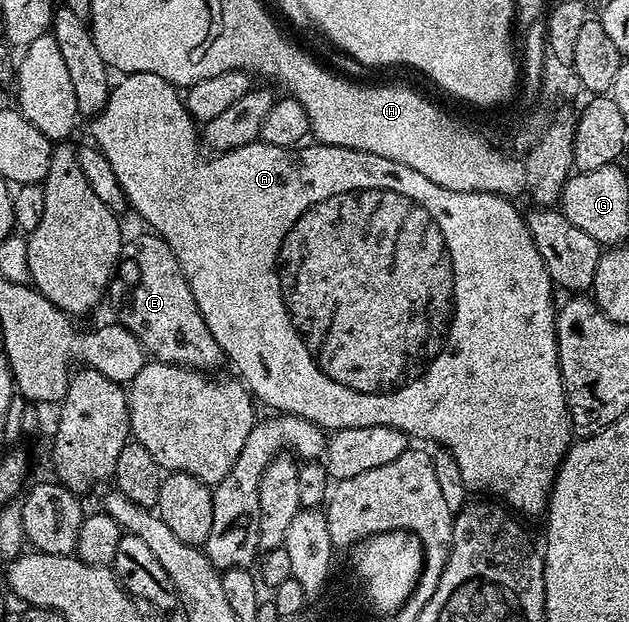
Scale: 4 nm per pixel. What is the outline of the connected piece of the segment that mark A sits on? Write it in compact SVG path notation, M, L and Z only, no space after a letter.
M139 72L138 74L126 74L120 79L122 82L112 87L109 92L107 104L97 113L96 118L92 119L93 138L97 149L107 156L107 161L111 164L112 171L115 172L119 184L125 193L126 203L134 210L143 221L146 227L151 228L152 233L161 235L161 239L171 248L187 276L187 284L191 284L191 292L195 296L195 304L199 304L199 312L203 320L207 320L207 328L211 328L211 336L219 340L219 348L223 348L226 359L238 370L240 381L249 387L249 393L253 395L258 403L270 406L270 411L282 414L294 414L300 418L311 420L322 430L332 432L343 428L367 428L375 424L383 424L391 428L399 428L404 434L409 435L410 439L426 438L429 442L437 442L440 449L451 452L455 460L459 463L459 472L463 472L463 484L470 491L478 490L478 495L492 496L500 500L510 511L521 514L541 514L546 513L549 505L549 493L553 490L553 482L557 479L557 469L565 459L565 454L570 448L571 439L574 437L573 427L570 426L568 404L565 402L565 392L563 380L559 368L559 358L557 356L557 319L555 317L555 302L553 306L554 283L549 281L549 273L531 240L529 223L512 206L510 199L504 194L488 194L487 192L451 192L447 188L439 188L439 184L431 184L427 176L420 172L415 172L415 168L407 168L395 160L387 160L383 156L368 154L362 150L352 150L342 146L323 146L320 144L302 144L296 148L286 148L284 146L272 146L260 140L247 144L243 148L226 150L218 153L213 158L204 158L202 143L199 141L199 126L193 121L193 117L187 112L184 97L179 93L178 87L171 85L163 76L155 76L151 72Z

